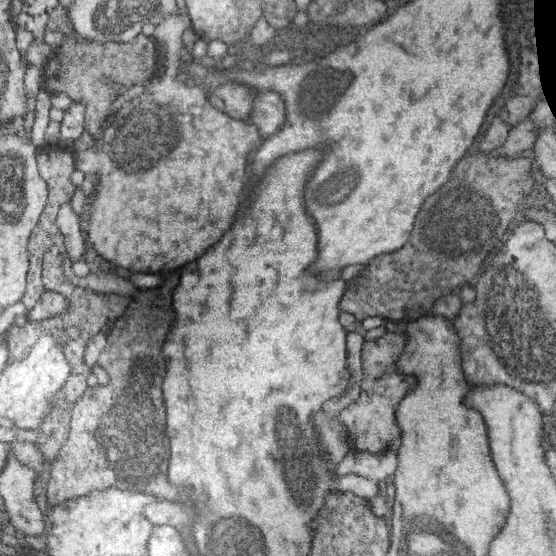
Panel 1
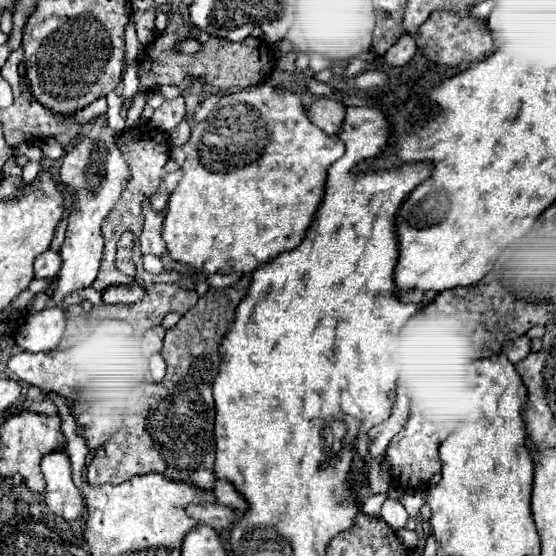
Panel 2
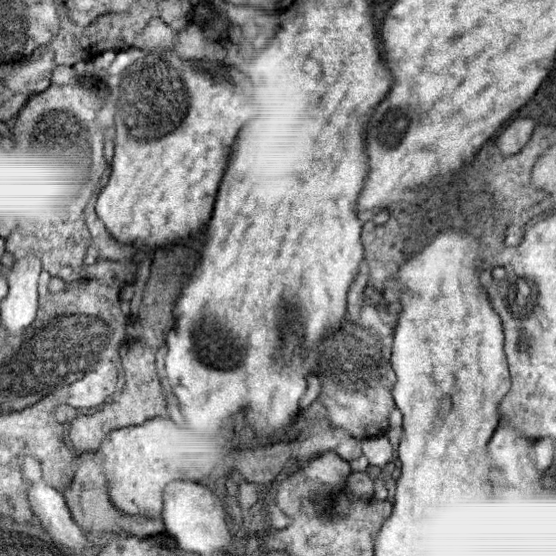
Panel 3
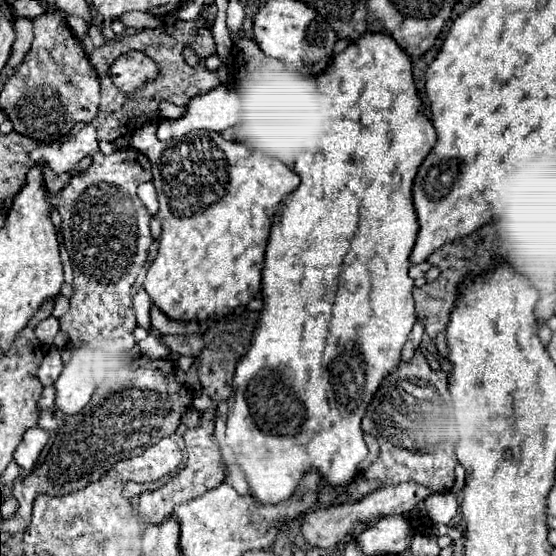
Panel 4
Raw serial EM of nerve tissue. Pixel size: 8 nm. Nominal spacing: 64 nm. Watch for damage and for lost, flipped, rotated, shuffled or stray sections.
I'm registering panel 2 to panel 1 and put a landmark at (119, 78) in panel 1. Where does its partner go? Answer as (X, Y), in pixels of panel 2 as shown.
(220, 75)

